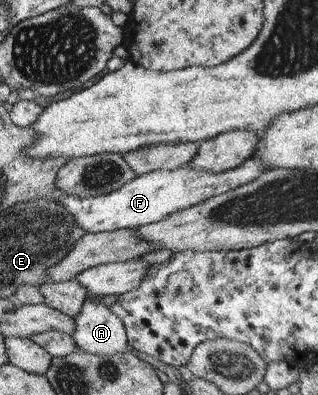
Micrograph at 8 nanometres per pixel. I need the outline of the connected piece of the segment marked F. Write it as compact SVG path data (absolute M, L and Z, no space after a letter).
M249 157L239 166L223 171L209 172L194 169L189 165L173 170L157 169L150 173L137 175L119 190L106 195L89 198L79 198L57 192L54 199L61 203L74 216L77 224L87 233L111 232L119 229L138 229L143 225L150 225L163 220L166 216L173 215L204 200L233 190L238 186L258 179L268 166L259 157Z

